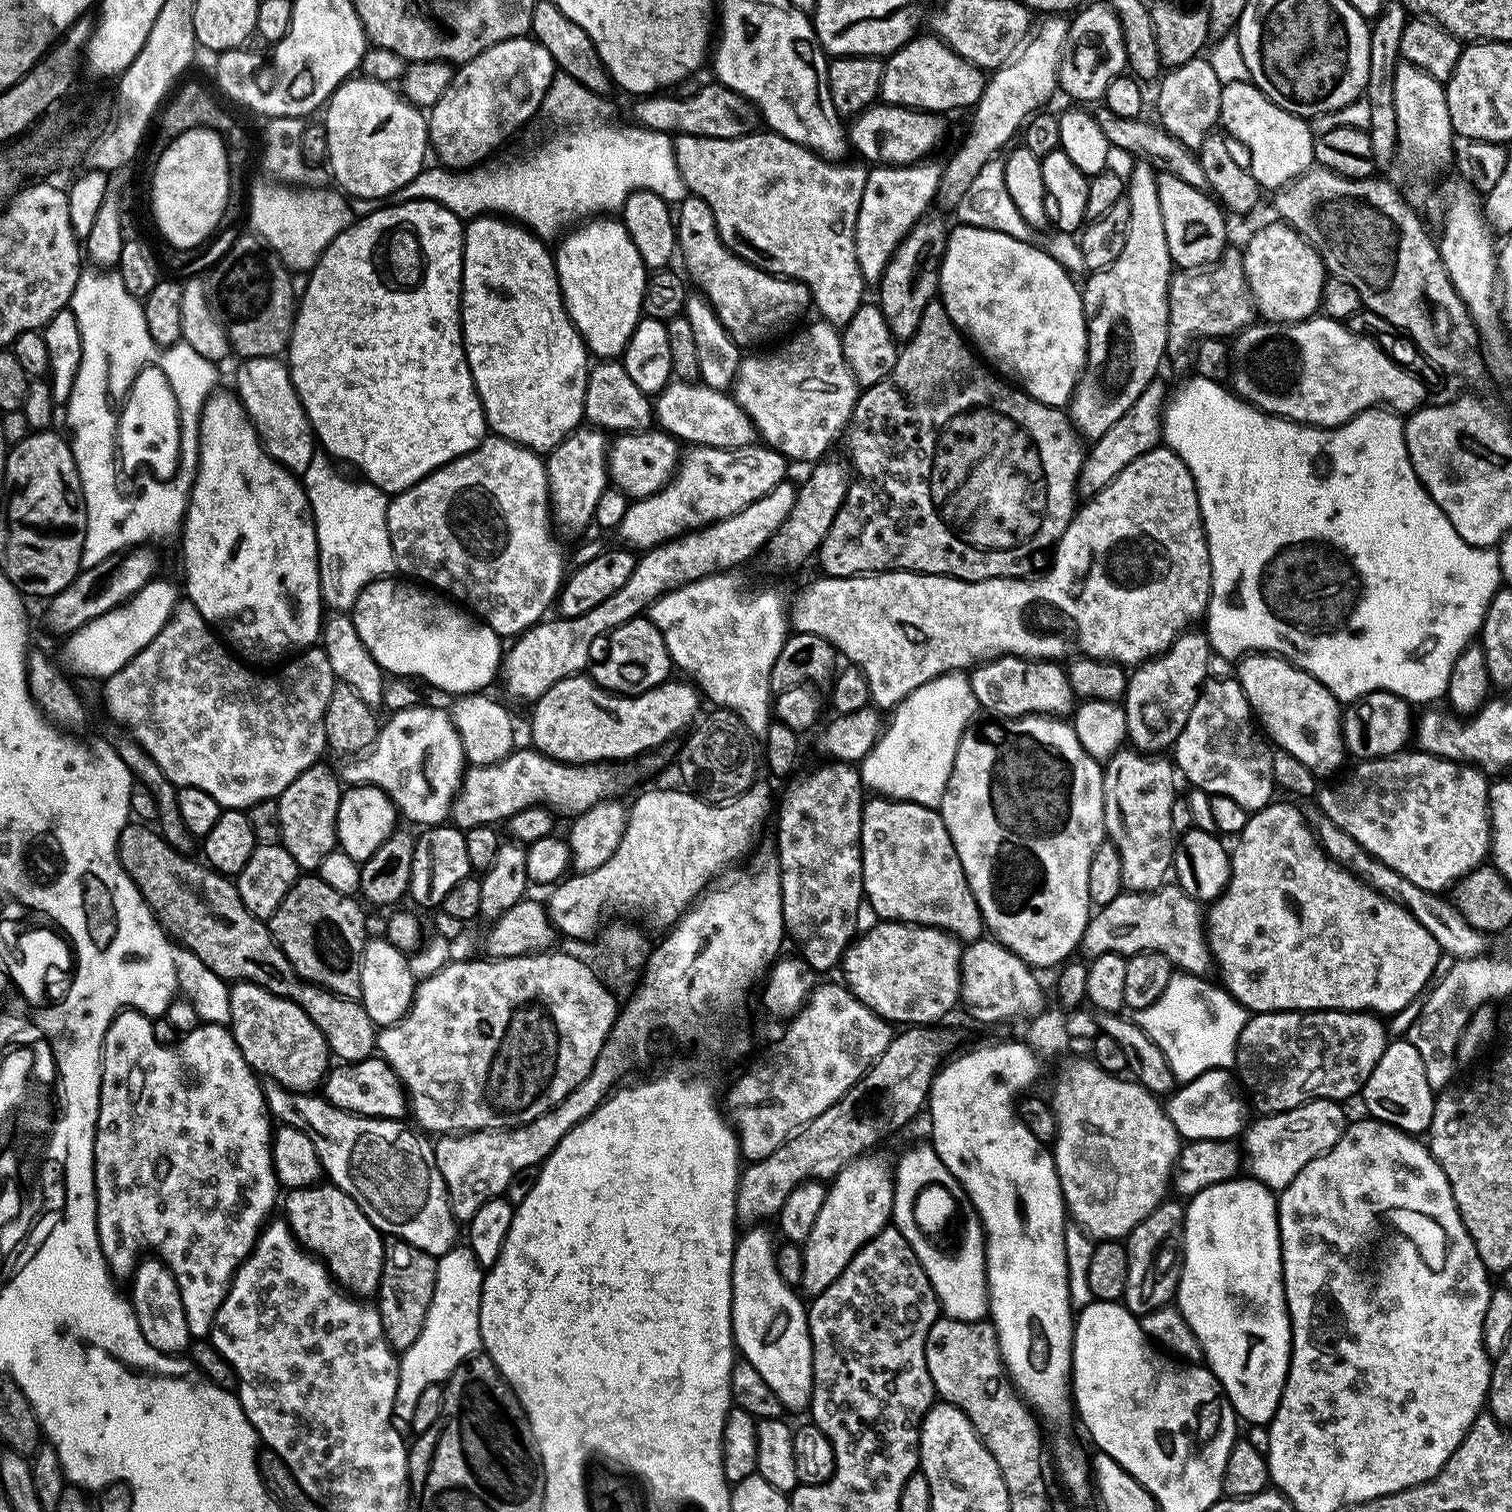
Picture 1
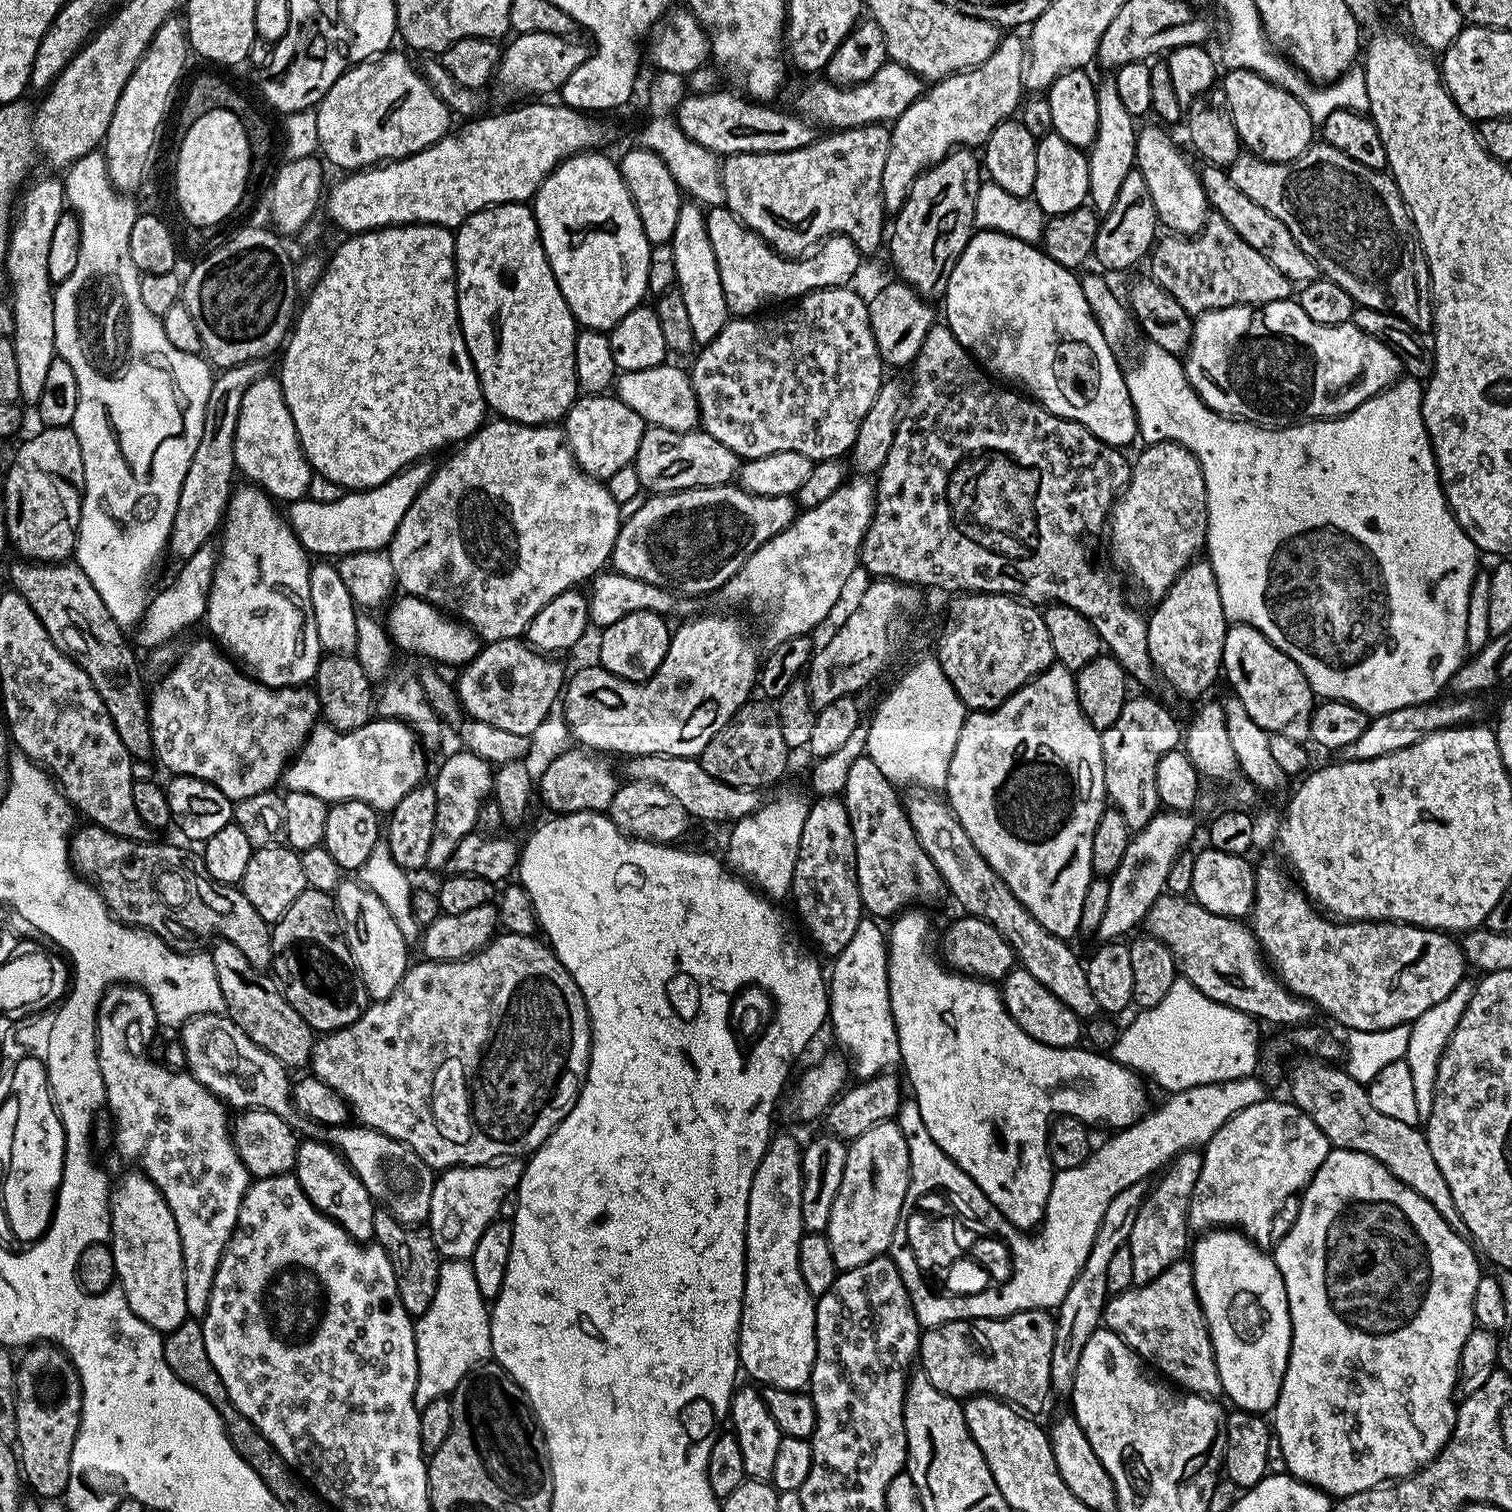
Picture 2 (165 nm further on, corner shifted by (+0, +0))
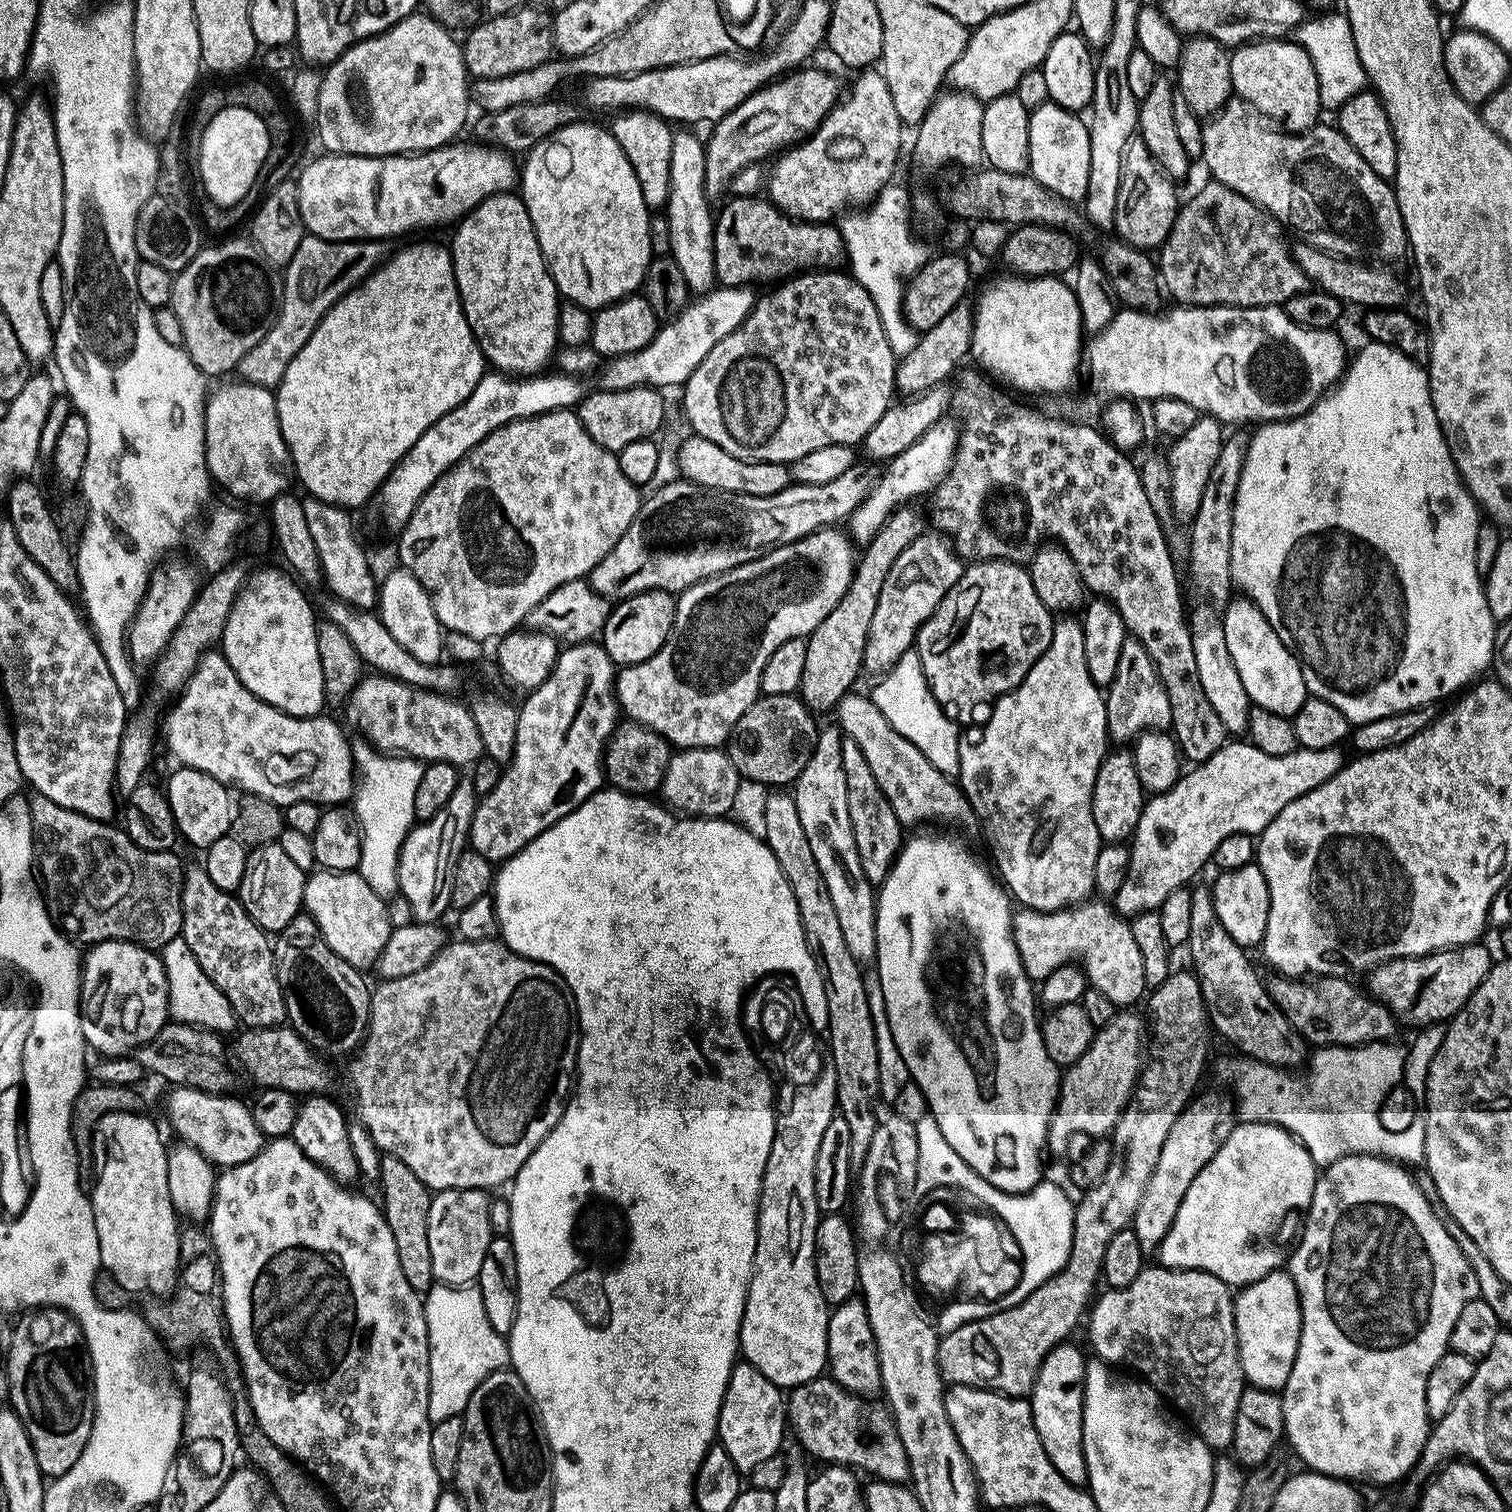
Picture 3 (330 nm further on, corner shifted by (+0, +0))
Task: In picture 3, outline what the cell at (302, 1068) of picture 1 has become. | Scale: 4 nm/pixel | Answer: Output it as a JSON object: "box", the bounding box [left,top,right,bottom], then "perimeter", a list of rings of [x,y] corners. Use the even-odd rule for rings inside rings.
{"box":[180,866,288,1030],"perimeter":[[[203,866],[185,867],[180,905],[180,936],[190,946],[190,954],[198,958],[206,978],[226,994],[226,1002],[230,1002],[237,1021],[248,1030],[283,1025],[288,1011],[276,977],[274,944],[269,933],[252,921],[233,893],[218,890],[210,882],[210,874],[206,874]]]}

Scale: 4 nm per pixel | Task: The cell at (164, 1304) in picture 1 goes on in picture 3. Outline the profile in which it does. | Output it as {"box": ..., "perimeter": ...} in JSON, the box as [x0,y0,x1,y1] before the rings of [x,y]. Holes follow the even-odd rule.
{"box":[90,1112,181,1296],"perimeter":[[[111,1112],[97,1120],[92,1131],[93,1145],[104,1151],[104,1165],[96,1185],[90,1188],[94,1210],[94,1226],[98,1230],[98,1250],[103,1271],[109,1272],[128,1292],[149,1292],[152,1296],[164,1296],[177,1287],[176,1275],[180,1272],[181,1225],[176,1225],[178,1213],[172,1205],[168,1185],[168,1154],[160,1128],[140,1112]]]}

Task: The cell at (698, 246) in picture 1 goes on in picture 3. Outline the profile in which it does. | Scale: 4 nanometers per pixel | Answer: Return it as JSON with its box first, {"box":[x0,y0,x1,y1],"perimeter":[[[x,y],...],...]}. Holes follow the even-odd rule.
{"box":[712,195,845,287],"perimeter":[[[759,195],[732,196],[729,201],[729,204],[715,217],[712,230],[716,279],[723,287],[756,286],[759,280],[777,279],[776,281],[779,281],[781,278],[791,277],[797,270],[804,270],[809,266],[815,266],[820,270],[832,270],[845,263],[844,240],[840,237],[839,227],[828,222],[805,222],[787,216],[771,200],[761,198]]]}

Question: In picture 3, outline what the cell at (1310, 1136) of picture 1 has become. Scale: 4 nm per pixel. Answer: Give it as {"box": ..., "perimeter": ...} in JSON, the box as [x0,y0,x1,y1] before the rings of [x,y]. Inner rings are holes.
{"box":[1159,1122,1318,1290],"perimeter":[[[1266,1122],[1237,1123],[1230,1138],[1222,1142],[1218,1154],[1214,1154],[1214,1158],[1198,1170],[1198,1178],[1190,1182],[1190,1190],[1186,1190],[1186,1198],[1182,1198],[1178,1214],[1174,1214],[1174,1226],[1170,1226],[1170,1232],[1160,1243],[1159,1267],[1209,1272],[1236,1290],[1266,1278],[1266,1274],[1277,1271],[1282,1264],[1282,1260],[1276,1257],[1272,1235],[1295,1208],[1307,1210],[1314,1198],[1317,1179],[1318,1165],[1294,1134],[1282,1126]]]}

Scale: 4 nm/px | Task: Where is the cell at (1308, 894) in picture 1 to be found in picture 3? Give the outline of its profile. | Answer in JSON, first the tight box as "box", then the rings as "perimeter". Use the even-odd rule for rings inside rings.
{"box":[1366,944,1494,1026],"perimeter":[[[1461,944],[1459,948],[1431,952],[1429,956],[1388,960],[1367,973],[1366,991],[1373,1000],[1387,1006],[1401,1025],[1427,1026],[1451,1021],[1492,969],[1494,956],[1482,945]]]}

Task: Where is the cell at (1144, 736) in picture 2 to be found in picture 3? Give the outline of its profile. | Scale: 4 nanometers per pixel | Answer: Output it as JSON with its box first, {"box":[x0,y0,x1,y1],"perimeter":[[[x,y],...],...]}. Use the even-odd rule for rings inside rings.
{"box":[1106,638,1171,746],"perimeter":[[[1131,638],[1122,642],[1118,653],[1118,668],[1114,670],[1112,683],[1106,688],[1106,714],[1108,739],[1115,743],[1117,740],[1120,746],[1135,741],[1142,732],[1164,730],[1171,725],[1170,698],[1166,698],[1166,686],[1162,686],[1156,663],[1150,654],[1146,654],[1146,646],[1142,646],[1142,642]]]}

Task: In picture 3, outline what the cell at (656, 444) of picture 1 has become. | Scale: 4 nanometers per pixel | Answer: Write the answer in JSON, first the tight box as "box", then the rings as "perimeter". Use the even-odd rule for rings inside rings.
{"box":[678,434,793,496],"perimeter":[[[695,434],[689,437],[689,440],[678,444],[678,463],[680,476],[692,481],[693,484],[700,484],[703,488],[713,488],[719,492],[745,492],[755,496],[773,496],[783,492],[789,484],[793,483],[789,465],[734,458],[734,454],[726,454],[722,446],[706,438]]]}

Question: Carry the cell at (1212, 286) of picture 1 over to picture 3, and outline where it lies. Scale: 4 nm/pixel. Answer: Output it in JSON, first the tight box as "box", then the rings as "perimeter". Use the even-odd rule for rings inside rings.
{"box":[1158,179,1310,308],"perimeter":[[[1209,179],[1208,184],[1204,184],[1188,201],[1179,205],[1176,221],[1170,230],[1170,234],[1164,239],[1163,244],[1158,249],[1158,276],[1162,281],[1163,287],[1173,296],[1173,301],[1179,302],[1184,306],[1199,306],[1202,308],[1211,308],[1213,306],[1227,306],[1229,308],[1265,308],[1268,304],[1277,306],[1284,305],[1287,300],[1294,298],[1294,294],[1309,291],[1310,285],[1306,274],[1302,274],[1302,270],[1298,266],[1298,262],[1292,257],[1292,249],[1289,241],[1284,241],[1285,229],[1278,223],[1273,216],[1270,215],[1265,208],[1253,202],[1242,198],[1242,194],[1238,194],[1234,190],[1230,190],[1230,186],[1222,186],[1217,180]]]}

